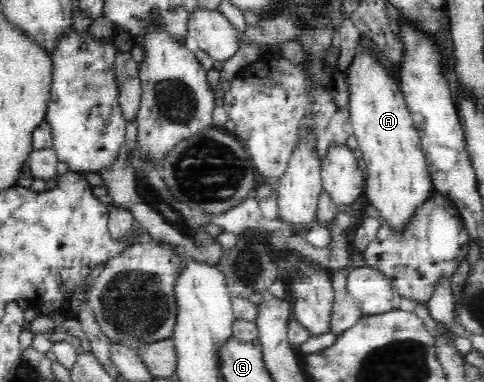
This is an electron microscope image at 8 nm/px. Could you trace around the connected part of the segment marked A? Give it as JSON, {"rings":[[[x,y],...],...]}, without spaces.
{"rings":[[[356,50],[354,63],[345,73],[353,135],[366,162],[363,199],[368,212],[384,222],[395,237],[402,237],[418,209],[436,193],[418,130],[396,80],[376,65],[371,55]]]}

